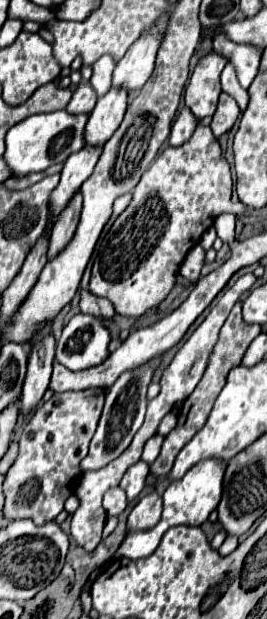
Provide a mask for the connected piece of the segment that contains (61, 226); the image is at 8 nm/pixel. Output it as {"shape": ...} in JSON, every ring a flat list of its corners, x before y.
{"shape":[[76,192,76,198,72,198,72,202,68,202,68,206,64,208,64,214,60,214,58,220,54,222,54,228,50,234,48,258,54,258,72,240,72,236,76,232,76,224,80,220,80,210,82,210,82,194]]}

